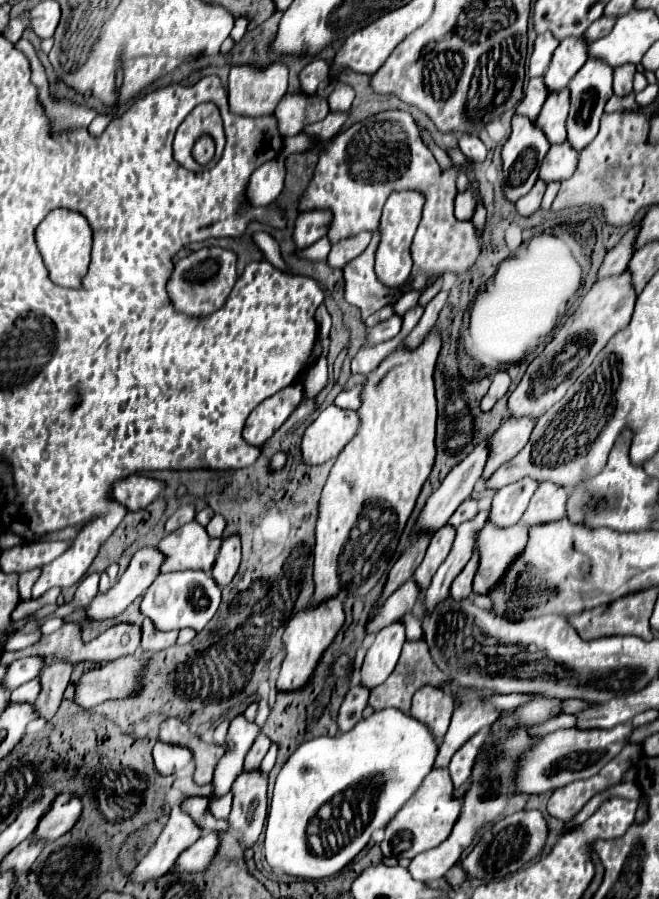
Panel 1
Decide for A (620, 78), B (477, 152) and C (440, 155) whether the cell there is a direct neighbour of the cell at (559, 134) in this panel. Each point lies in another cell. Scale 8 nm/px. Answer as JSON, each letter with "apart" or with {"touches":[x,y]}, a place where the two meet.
{"A":"apart","B":"apart","C":"apart"}

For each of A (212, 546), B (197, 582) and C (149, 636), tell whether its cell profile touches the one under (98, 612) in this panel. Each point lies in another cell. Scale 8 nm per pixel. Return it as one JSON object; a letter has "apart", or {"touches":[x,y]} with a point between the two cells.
{"A":{"touches":[164,557]},"B":{"touches":[151,584]},"C":"apart"}

